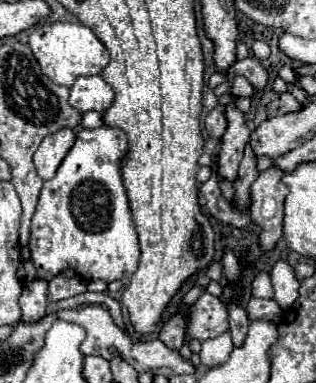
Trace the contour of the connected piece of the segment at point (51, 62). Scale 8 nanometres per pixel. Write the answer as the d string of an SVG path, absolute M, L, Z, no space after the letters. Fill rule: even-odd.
M45 23L37 25L29 35L29 47L39 61L43 73L57 85L71 87L81 75L99 75L109 63L109 51L97 35L83 23Z

